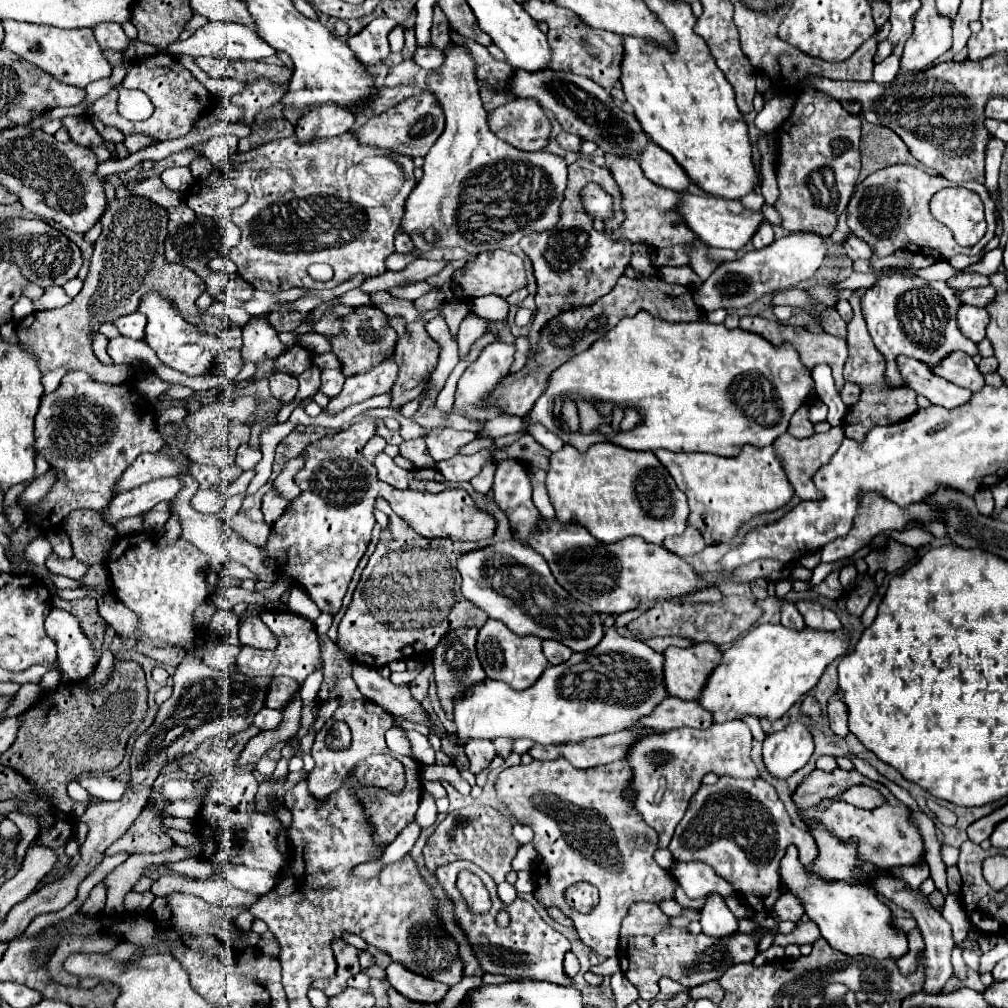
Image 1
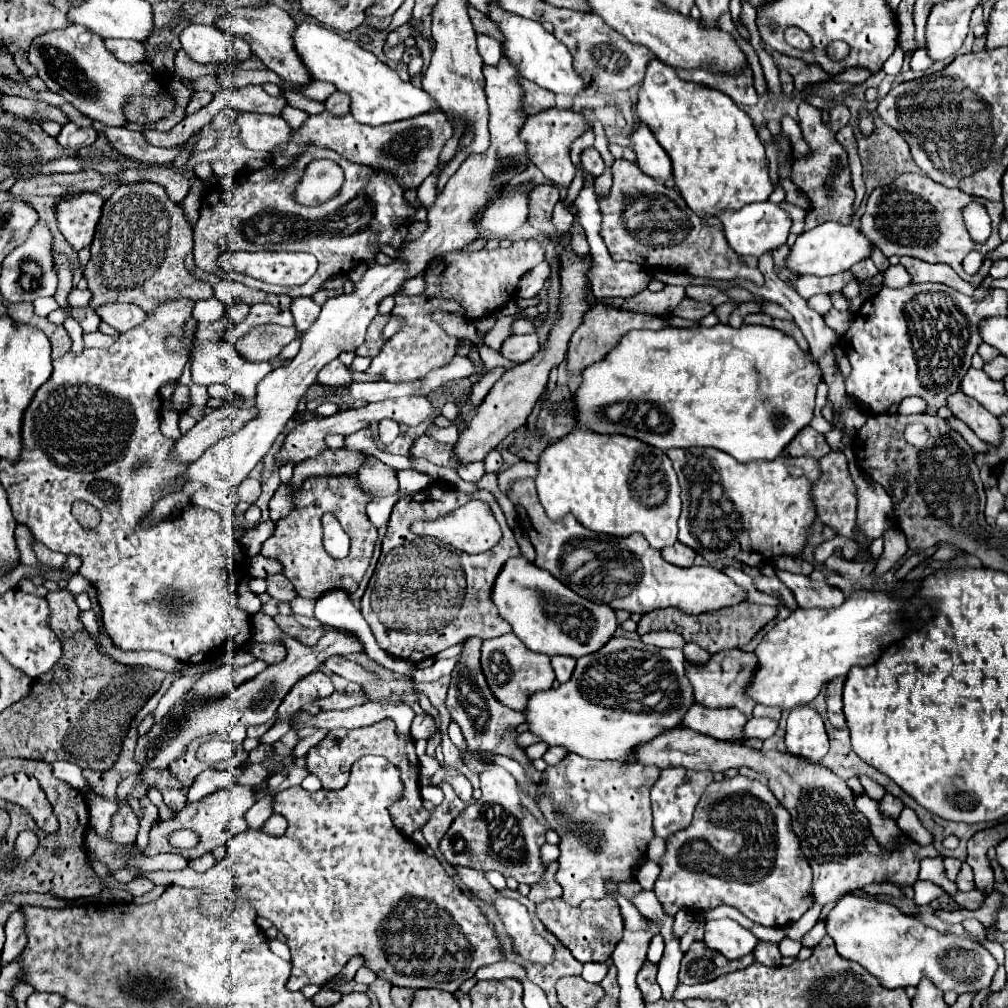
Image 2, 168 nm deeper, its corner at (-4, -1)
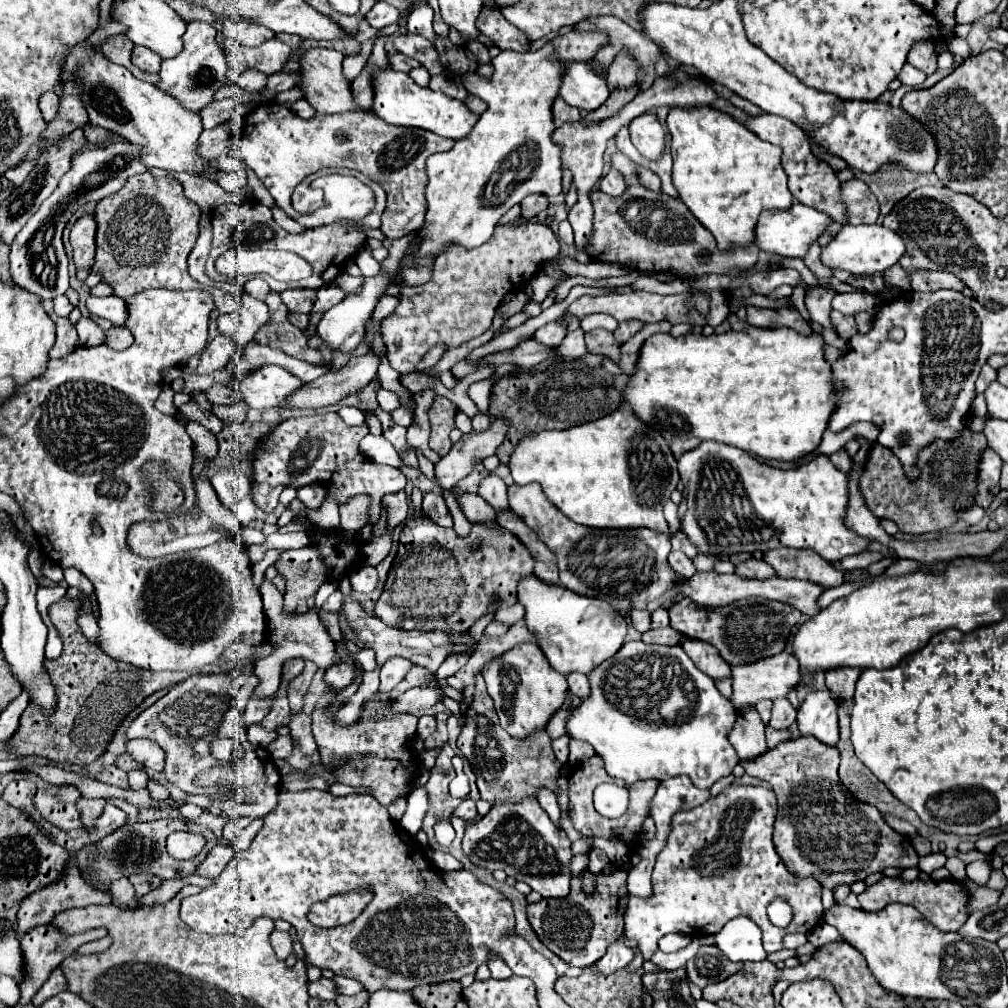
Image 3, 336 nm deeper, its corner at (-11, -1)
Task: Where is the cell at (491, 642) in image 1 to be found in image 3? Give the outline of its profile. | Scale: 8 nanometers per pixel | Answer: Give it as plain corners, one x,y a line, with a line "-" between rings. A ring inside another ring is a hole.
534,643
518,645
488,663
484,679
488,695
494,699
502,729
516,739
526,739
536,731
544,731
552,715
562,707
568,691
566,677
550,667
546,655

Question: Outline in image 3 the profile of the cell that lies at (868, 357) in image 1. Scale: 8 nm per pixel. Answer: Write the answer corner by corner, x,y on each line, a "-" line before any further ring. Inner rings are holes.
966,429
954,443
936,441
920,453
918,467
922,475
916,481
908,481
898,457
882,447
874,445
868,463
862,467
860,475
860,493
866,501
866,507
878,519
890,519
906,533
928,533
950,527
958,521
956,511
966,509
974,503
972,493
976,491
976,471
980,453
986,449
984,433
974,433

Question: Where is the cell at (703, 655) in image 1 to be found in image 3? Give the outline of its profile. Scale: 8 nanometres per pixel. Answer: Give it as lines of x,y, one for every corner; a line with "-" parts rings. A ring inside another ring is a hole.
784,651
780,655
768,657
768,659
760,659
756,663
750,665
740,665
740,667
732,667
732,687
734,687
734,695
732,695
732,703
736,709
742,709
744,705
754,705
762,699
778,699
778,697
786,697
800,679
800,663
798,659
794,659
792,653

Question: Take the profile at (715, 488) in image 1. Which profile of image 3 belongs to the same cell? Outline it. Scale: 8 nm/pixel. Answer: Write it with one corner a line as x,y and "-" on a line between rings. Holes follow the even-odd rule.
704,441
700,447
680,457
678,471
684,487
688,489
688,511
684,515
682,529
688,535
688,541
702,553
722,553
724,557
728,557
732,553
756,553
770,551
774,547
798,547
812,549
834,563
842,557
866,551
872,543
872,539
856,535
844,525
850,497
848,475
838,471
826,455
818,455
796,469
778,469
758,463
738,447

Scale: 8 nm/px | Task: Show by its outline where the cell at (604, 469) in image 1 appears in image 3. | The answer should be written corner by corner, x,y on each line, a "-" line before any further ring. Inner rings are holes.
630,409
614,411
578,427
526,435
510,457
510,471
516,485
538,481
546,497
574,523
600,529
648,527
664,533
668,531
668,523
662,505
670,499
680,477
666,439
-
632,445
634,475
628,475

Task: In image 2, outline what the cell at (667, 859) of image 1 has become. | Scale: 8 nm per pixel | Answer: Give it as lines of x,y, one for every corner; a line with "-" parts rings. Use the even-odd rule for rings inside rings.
655,836
651,840
651,842
654,842
654,843
652,844
651,847
650,847
650,843
649,843
648,859
651,859
659,864
659,861
662,858
662,856
664,855
665,850
666,850
664,843
661,843
661,842
665,842
665,840
661,839
658,836

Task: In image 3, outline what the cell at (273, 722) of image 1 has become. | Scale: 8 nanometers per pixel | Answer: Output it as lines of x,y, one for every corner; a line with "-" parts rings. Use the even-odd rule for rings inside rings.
414,687
414,689
408,689
406,693
402,693
398,697
398,701
392,703
390,707
394,709
394,713
406,713
406,711
422,709
420,703
440,703
442,699
444,699
444,691
442,689

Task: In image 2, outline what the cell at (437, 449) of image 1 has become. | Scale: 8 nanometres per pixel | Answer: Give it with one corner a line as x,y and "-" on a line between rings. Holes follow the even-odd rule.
453,461
453,469
457,471
457,475
463,479
463,481
479,481
483,477
483,461
475,461
475,463
455,463

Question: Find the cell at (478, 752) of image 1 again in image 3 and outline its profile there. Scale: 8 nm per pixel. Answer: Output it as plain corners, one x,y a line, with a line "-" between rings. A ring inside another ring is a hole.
524,799
522,803
494,805
486,817
482,817
478,821
472,821
466,827
462,849
472,863
476,863
476,865
480,865
488,871
502,869
502,871
506,871
506,875
514,877
516,881
528,883
542,897
566,897
568,891
570,891
572,843
566,837
566,833
550,821
548,813
540,807
540,803
536,799

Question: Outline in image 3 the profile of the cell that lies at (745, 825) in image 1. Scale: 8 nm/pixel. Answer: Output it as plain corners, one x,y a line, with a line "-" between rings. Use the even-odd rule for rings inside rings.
728,787
718,797
708,799
706,803
688,809
678,811
672,819
672,829
666,839
664,849
656,857
656,865
652,871
652,897
628,897
628,907
624,915
624,935
626,939
638,941
638,947
642,951
644,961
650,959
658,951
658,939
668,933
684,933
690,937
696,935
714,935
718,933
730,919
736,915
750,917
764,933
764,949
766,953
780,951
782,939
786,933
810,933
824,915
820,889
822,885
814,877
796,877
788,873
782,859
778,857
774,843
772,843
772,831
774,831
774,819
778,813
774,791
768,791
764,787
-
774,897
784,897
794,907
794,919
786,929
774,927
768,921
766,907

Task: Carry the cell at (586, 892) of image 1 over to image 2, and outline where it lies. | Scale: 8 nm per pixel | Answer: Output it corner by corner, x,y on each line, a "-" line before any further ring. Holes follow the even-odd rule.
587,899
579,907
571,909
571,915
567,919
557,919
551,925
553,925
553,931
567,943
571,953
581,963
587,963
587,961
605,963
611,957
615,943
619,943
621,933
623,933
623,917
613,899
-
603,927
605,927
605,945
599,945
599,931

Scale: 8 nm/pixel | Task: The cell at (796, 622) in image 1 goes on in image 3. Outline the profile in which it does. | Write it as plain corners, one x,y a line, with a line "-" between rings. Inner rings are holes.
752,557
752,559
746,559
746,561
738,563
734,573
740,575
740,577
746,577
746,579
770,579
770,577
774,577
776,571
768,563

